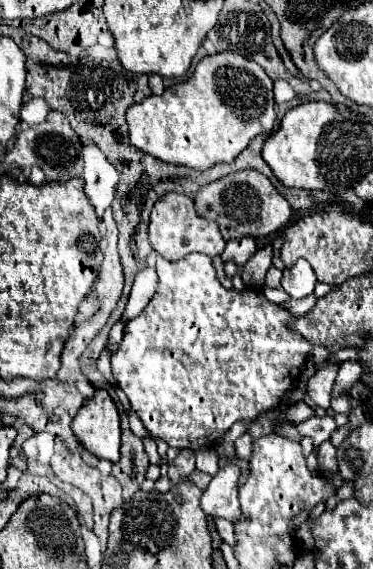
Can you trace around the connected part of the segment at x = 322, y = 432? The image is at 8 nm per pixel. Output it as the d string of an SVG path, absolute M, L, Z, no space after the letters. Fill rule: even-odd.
M313 415L311 419L307 419L307 421L299 423L299 425L295 425L295 429L297 429L301 435L311 437L314 448L318 449L325 439L331 437L331 433L337 429L337 425L335 425L335 419L329 417L329 415L325 415L325 417Z

